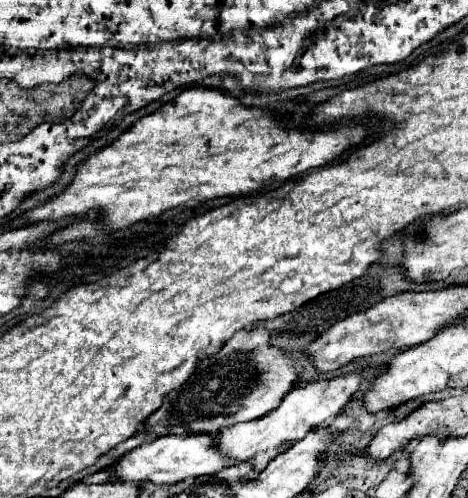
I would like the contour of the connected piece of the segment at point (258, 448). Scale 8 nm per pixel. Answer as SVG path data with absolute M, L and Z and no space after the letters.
M352 372L352 374L344 374L344 376L334 376L330 380L298 384L282 400L282 404L276 410L272 410L270 414L266 414L262 418L228 426L214 440L224 448L224 452L228 452L236 460L236 464L244 462L244 460L254 460L254 472L248 476L248 478L252 478L252 476L256 476L256 472L260 472L260 468L266 468L268 460L272 460L276 454L280 454L280 448L286 448L290 442L304 438L308 430L320 426L322 422L332 420L350 402L352 394L358 392L360 382L362 382L362 374Z

